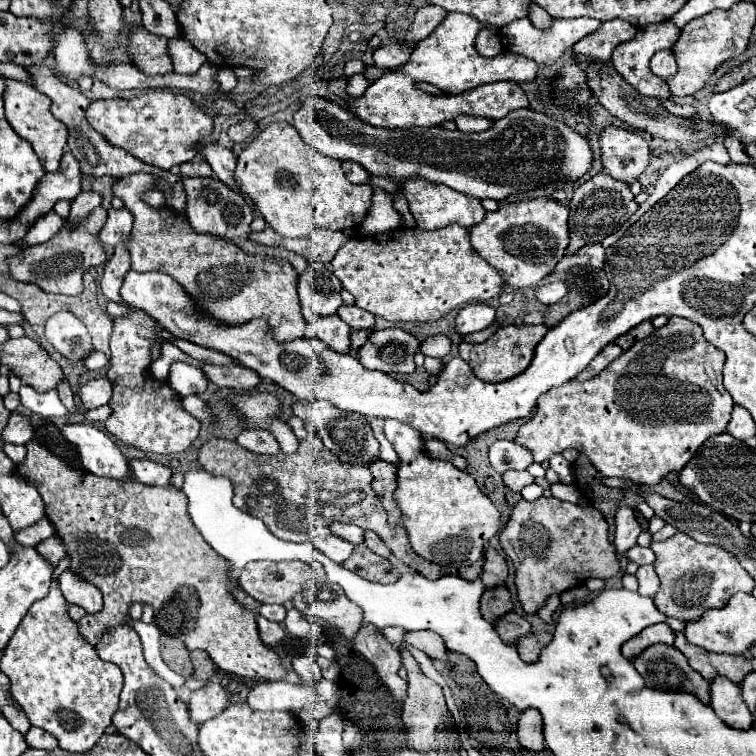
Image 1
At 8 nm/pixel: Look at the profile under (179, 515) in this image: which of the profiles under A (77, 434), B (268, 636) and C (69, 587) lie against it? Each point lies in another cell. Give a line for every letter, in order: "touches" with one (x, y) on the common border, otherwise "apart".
A: touches (106, 475)
B: touches (258, 632)
C: touches (95, 587)

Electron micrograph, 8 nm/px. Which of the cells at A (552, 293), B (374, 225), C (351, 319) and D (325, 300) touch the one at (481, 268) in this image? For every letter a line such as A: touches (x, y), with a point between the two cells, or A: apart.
A: apart
B: touches (378, 233)
C: touches (364, 309)
D: touches (336, 275)

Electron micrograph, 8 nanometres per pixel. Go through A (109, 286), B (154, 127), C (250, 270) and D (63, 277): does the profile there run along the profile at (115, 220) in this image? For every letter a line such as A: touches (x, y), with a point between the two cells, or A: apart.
A: touches (118, 243)
B: apart
C: touches (132, 218)
D: touches (100, 230)

